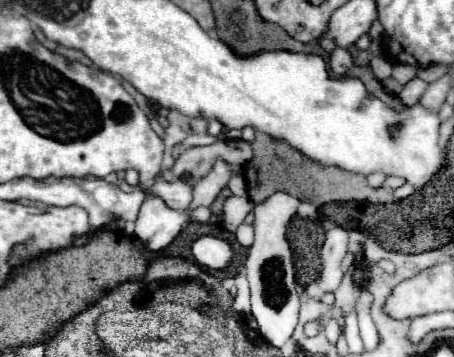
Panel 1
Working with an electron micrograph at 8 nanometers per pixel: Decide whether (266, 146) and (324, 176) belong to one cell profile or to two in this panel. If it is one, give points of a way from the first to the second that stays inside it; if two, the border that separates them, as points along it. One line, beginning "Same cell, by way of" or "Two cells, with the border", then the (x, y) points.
Same cell, by way of (282, 166)

